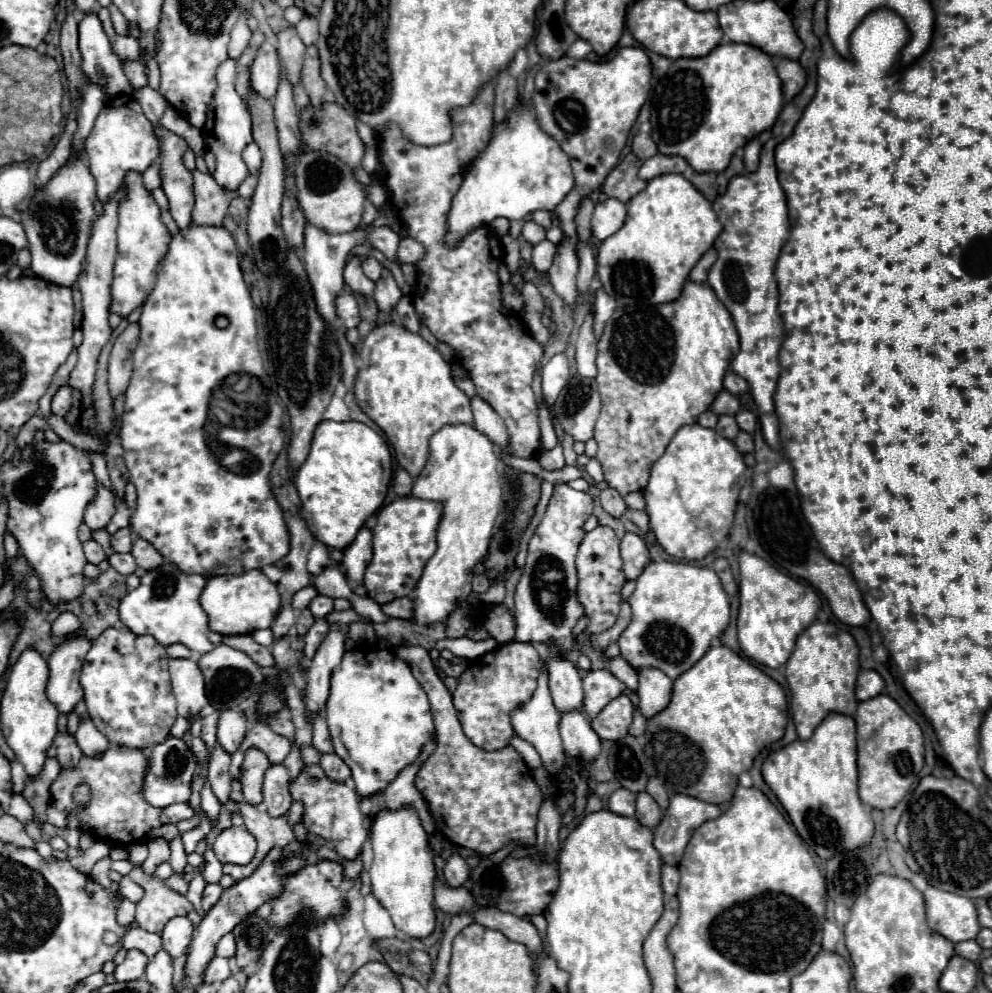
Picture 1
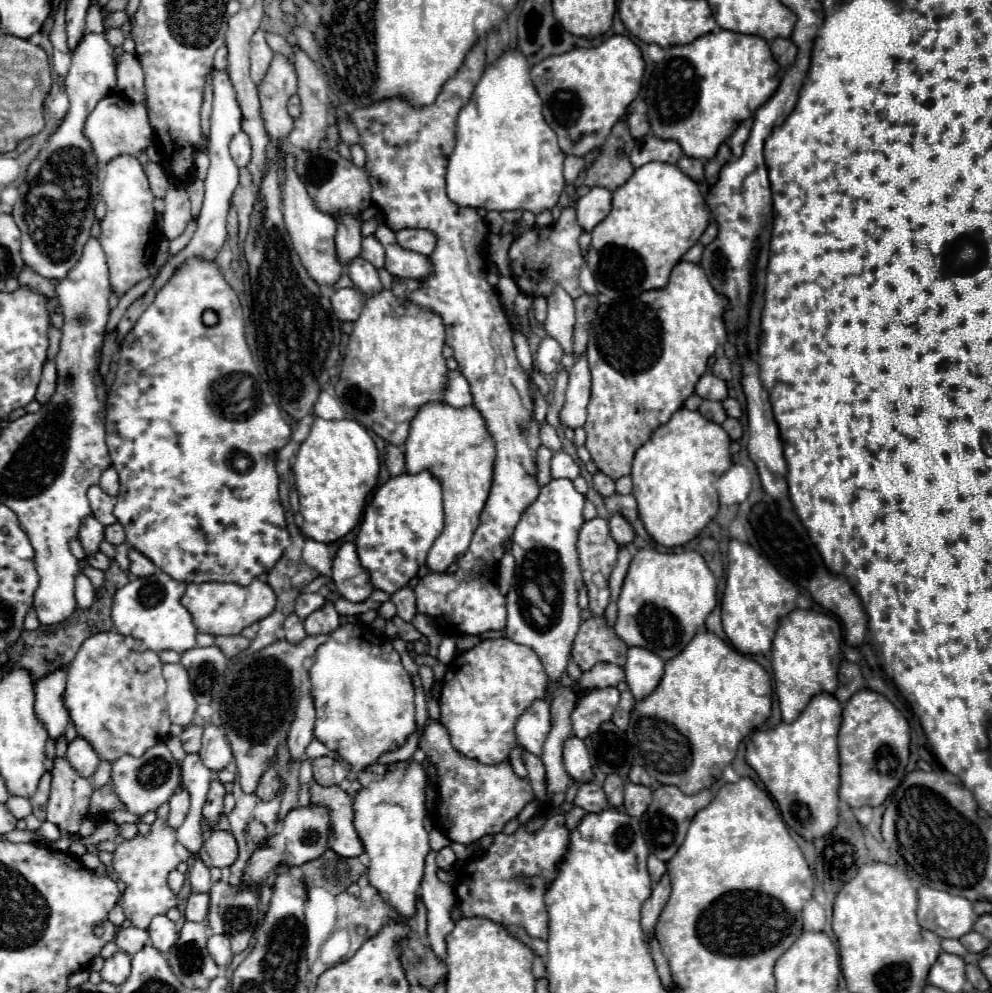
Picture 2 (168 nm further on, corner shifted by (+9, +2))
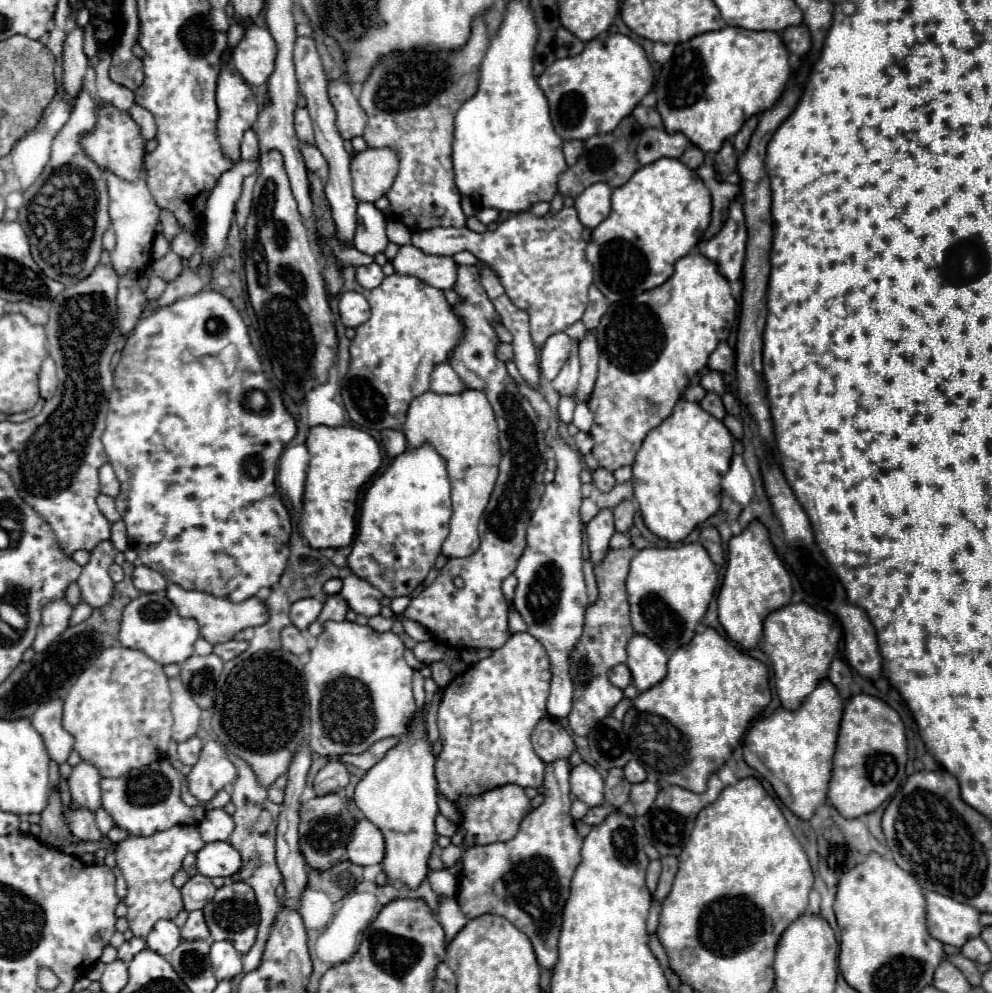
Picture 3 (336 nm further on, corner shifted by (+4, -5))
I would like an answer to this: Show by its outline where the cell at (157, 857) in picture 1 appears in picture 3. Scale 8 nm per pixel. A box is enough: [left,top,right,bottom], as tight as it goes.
[189,739,237,801]

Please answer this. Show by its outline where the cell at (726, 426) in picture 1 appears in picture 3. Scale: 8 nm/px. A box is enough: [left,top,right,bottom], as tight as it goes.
[701,393,725,421]

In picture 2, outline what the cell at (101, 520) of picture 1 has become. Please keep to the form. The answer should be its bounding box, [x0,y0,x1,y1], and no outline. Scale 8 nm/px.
[78,516,104,556]

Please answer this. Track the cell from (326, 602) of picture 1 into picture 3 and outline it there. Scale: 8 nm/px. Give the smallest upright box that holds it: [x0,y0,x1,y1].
[291,599,323,629]

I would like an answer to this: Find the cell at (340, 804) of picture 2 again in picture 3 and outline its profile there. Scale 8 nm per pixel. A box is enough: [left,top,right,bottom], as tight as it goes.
[347,817,385,865]

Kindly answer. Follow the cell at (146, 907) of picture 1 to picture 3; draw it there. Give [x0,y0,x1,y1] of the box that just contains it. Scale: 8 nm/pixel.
[115,825,203,937]

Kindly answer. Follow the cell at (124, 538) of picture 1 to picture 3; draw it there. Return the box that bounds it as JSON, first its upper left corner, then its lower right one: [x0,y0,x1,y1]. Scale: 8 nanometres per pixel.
[111,521,129,551]

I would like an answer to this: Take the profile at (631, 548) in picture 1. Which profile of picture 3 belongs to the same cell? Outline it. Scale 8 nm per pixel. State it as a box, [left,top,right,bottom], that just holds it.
[613,501,635,533]

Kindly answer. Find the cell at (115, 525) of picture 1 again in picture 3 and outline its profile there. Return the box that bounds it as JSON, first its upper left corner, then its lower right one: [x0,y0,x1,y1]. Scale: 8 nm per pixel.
[97,495,121,523]

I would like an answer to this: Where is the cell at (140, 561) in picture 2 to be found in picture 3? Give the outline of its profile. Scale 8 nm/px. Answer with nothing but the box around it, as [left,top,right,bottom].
[133,565,167,593]

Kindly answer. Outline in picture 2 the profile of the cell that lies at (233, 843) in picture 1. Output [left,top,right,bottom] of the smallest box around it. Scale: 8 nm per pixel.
[198,830,238,868]

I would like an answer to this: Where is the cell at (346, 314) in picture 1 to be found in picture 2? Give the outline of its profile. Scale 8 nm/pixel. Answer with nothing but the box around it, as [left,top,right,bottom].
[330,288,364,322]

